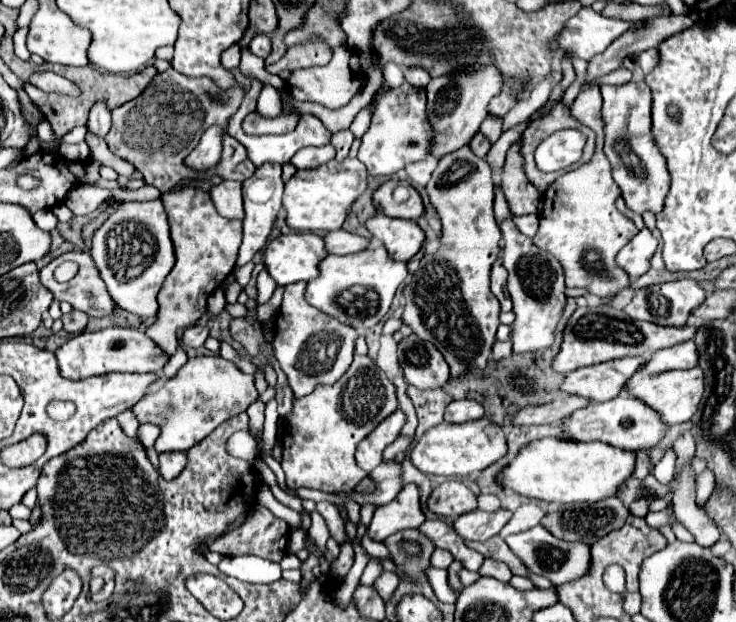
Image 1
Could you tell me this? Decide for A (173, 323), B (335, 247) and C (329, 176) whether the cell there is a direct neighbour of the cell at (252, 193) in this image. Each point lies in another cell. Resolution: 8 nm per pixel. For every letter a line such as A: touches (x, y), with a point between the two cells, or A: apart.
A: touches (240, 244)
B: apart
C: touches (282, 197)

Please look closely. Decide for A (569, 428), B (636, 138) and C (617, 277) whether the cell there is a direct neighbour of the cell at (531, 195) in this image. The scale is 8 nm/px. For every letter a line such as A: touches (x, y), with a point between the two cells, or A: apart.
A: apart
B: apart
C: touches (542, 204)

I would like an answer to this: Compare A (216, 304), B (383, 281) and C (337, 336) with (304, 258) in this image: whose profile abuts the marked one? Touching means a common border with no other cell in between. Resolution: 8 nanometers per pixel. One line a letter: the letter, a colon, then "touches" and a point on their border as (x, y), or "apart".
A: apart
B: touches (318, 268)
C: touches (296, 282)

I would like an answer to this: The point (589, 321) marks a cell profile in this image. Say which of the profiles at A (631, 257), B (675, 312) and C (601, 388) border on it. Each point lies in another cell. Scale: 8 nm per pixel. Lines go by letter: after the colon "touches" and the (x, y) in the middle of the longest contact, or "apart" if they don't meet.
A: apart
B: touches (652, 322)
C: touches (605, 361)

